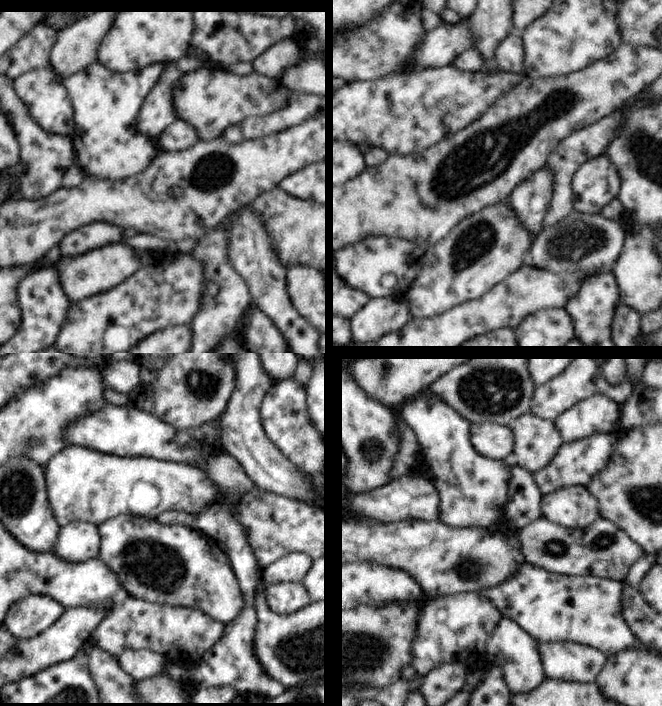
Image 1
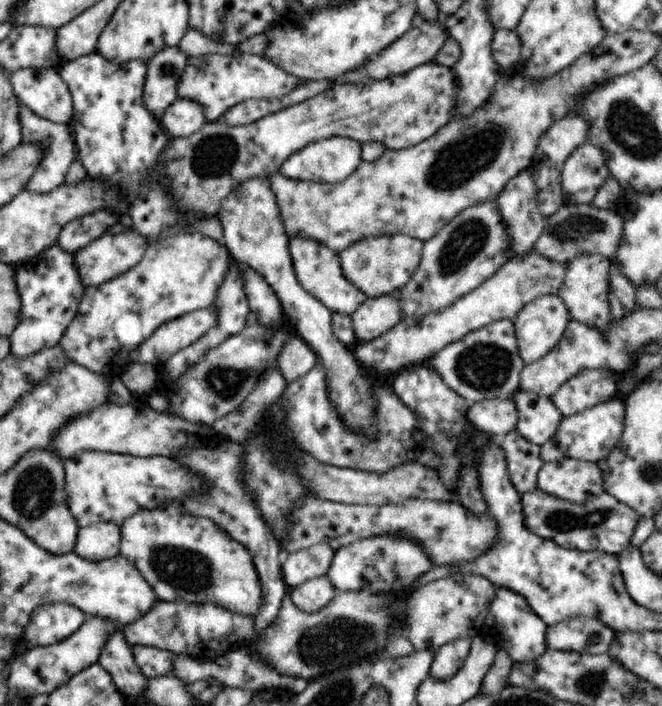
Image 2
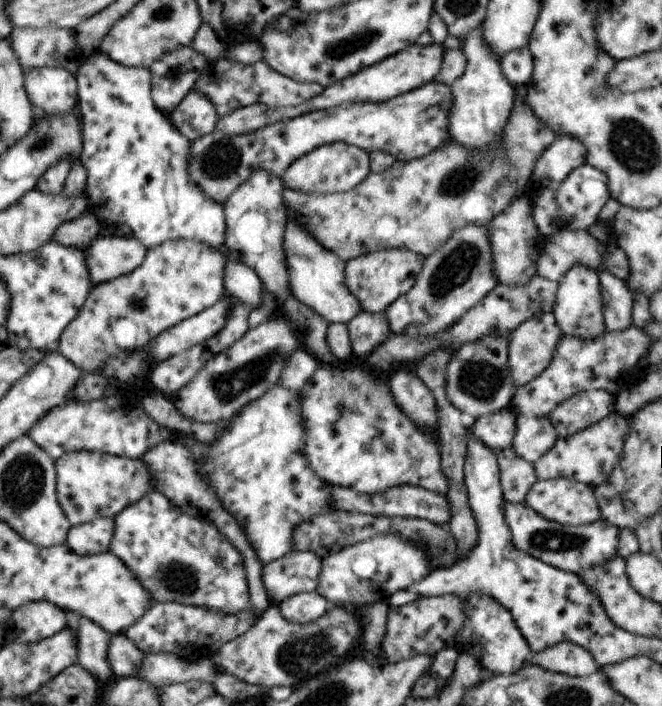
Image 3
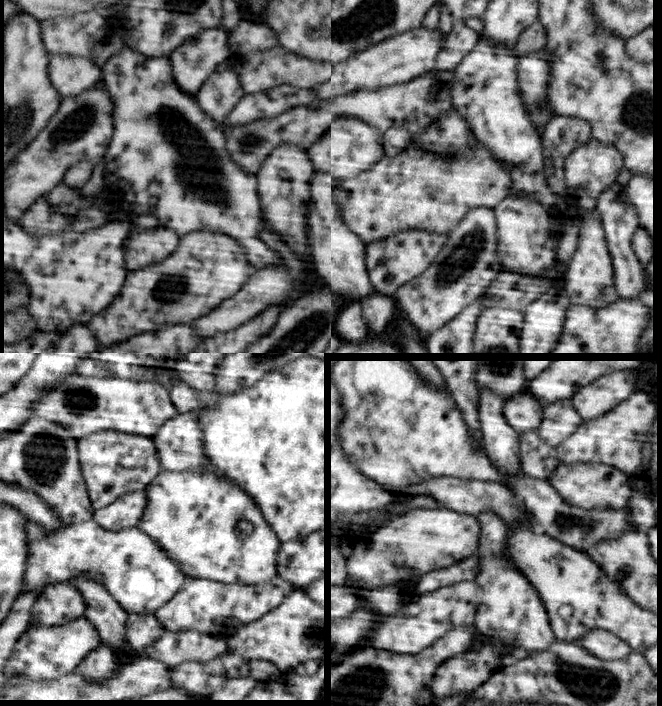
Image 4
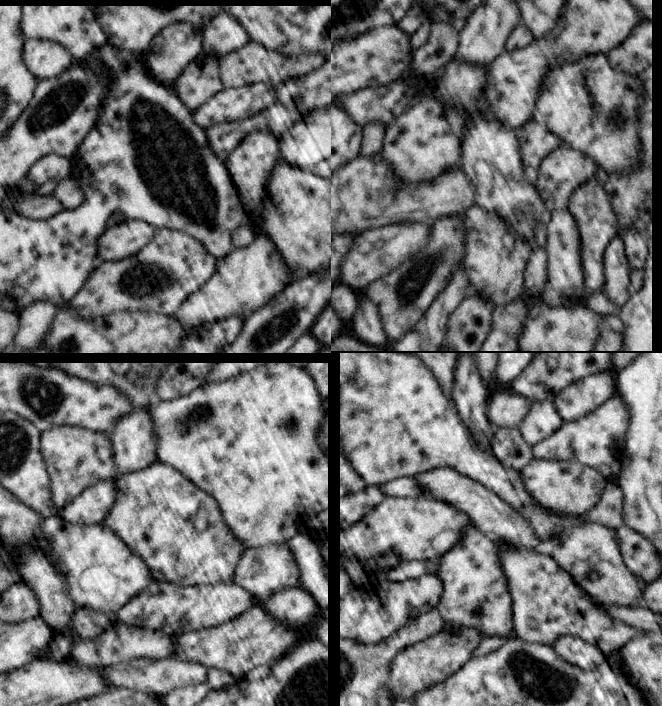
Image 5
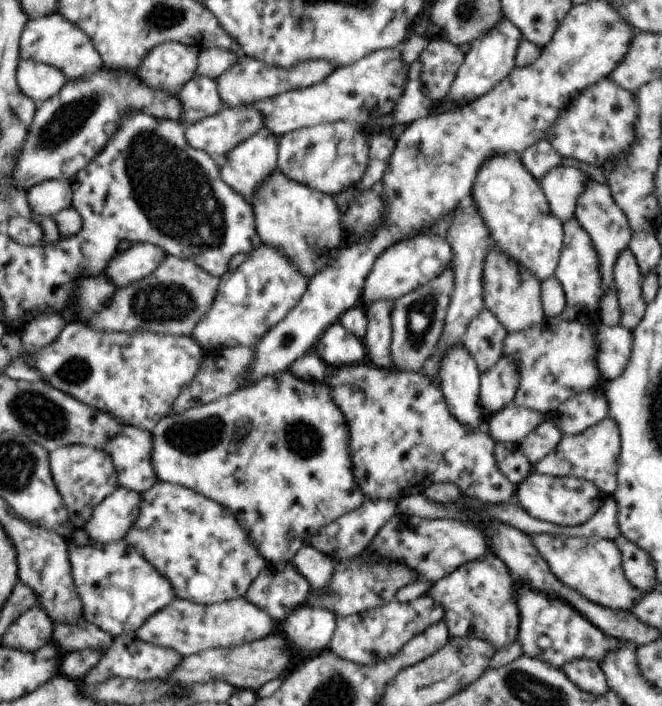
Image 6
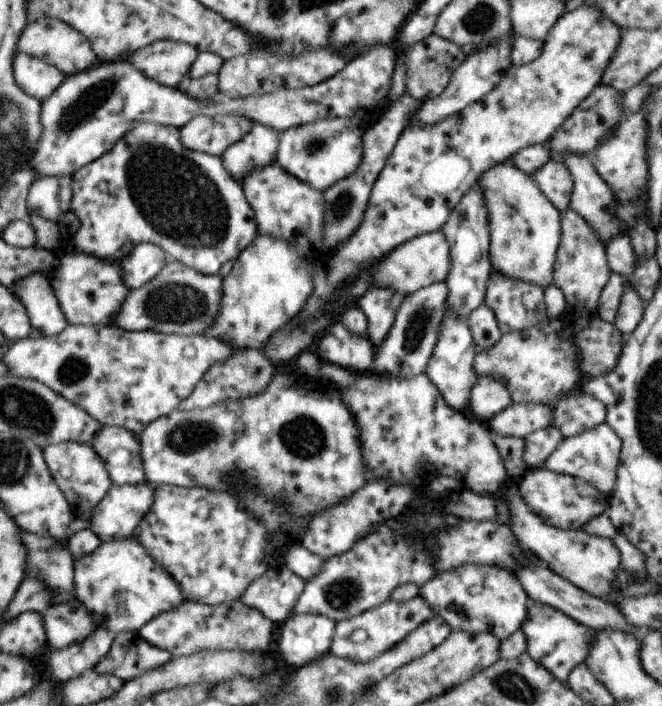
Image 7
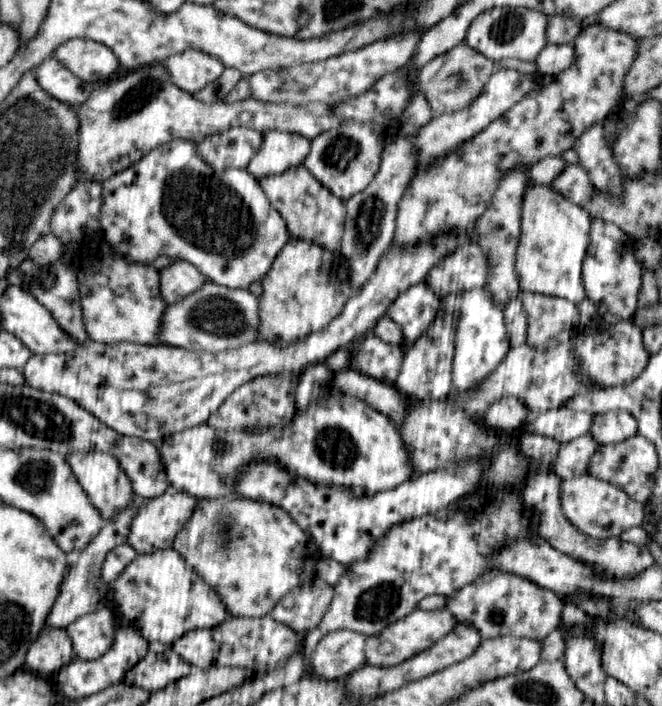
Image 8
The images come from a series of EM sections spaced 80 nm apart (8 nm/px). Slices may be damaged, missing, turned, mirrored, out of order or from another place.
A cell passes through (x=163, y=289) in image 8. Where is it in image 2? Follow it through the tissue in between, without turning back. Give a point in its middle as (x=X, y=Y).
(x=111, y=257)

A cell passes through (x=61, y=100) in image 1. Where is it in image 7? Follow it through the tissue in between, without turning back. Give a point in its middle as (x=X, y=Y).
(x=39, y=79)

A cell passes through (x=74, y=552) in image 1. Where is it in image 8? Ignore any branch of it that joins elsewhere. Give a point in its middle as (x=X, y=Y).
(x=160, y=520)

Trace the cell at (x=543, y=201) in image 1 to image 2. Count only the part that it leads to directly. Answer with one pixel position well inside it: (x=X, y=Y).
(x=519, y=205)

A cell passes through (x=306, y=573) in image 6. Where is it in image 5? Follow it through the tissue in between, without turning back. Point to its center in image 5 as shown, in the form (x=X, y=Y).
(x=306, y=549)

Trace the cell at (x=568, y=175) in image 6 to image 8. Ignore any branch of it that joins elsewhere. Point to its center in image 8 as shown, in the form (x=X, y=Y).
(x=573, y=184)

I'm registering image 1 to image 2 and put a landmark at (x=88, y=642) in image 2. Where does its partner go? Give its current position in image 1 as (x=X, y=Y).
(x=63, y=638)

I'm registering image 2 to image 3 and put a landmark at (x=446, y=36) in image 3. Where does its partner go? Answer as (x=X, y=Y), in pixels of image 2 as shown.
(x=435, y=21)

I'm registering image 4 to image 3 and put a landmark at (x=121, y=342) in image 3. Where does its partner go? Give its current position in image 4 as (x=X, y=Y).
(x=152, y=327)

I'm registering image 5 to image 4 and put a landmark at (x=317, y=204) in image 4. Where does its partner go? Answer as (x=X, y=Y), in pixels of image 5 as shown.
(x=287, y=204)

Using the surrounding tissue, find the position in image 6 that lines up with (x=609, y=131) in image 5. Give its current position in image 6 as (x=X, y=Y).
(x=619, y=148)

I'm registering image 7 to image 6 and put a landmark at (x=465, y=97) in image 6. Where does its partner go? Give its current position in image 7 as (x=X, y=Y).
(x=465, y=97)

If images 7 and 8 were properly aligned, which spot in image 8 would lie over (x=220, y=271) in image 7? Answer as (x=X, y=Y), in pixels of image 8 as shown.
(x=250, y=283)

